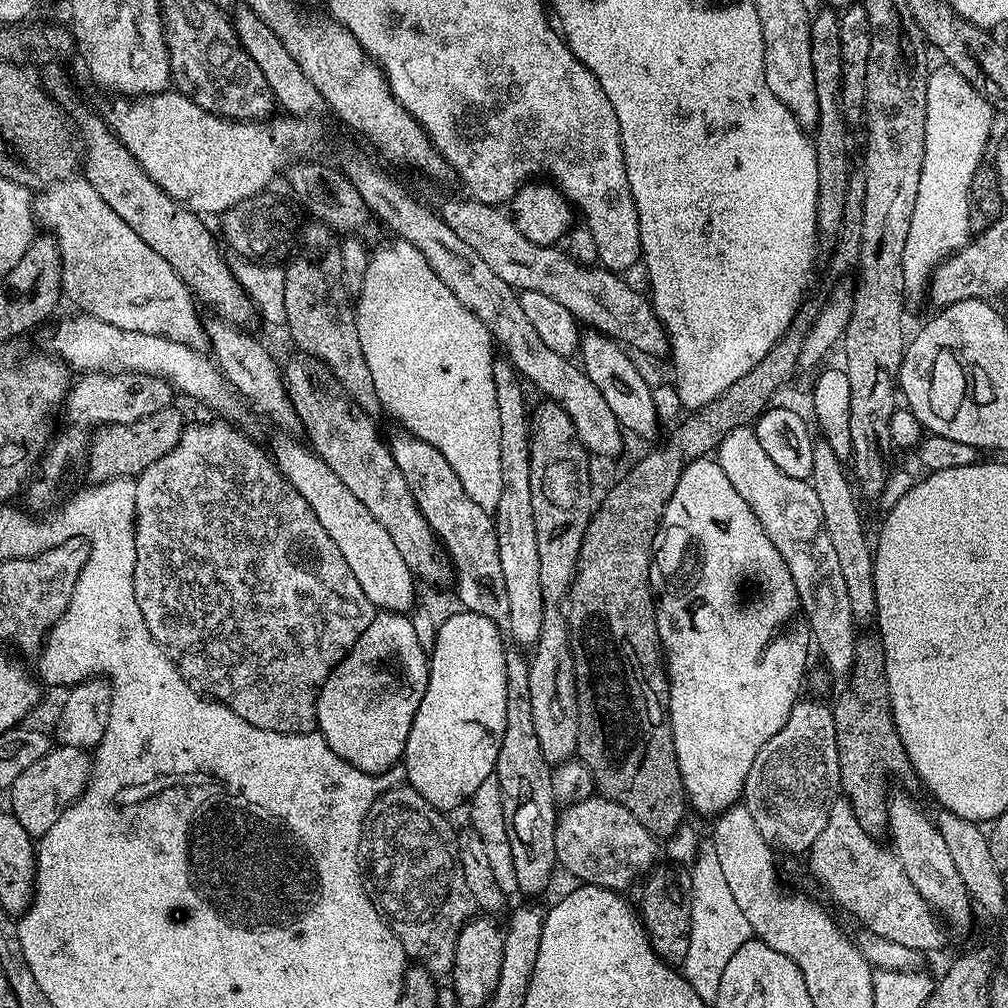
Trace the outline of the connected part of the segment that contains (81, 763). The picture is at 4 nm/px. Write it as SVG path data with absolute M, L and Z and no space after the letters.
M57 745L18 774L8 789L9 809L22 823L22 828L34 838L44 836L58 818L84 792L94 771L94 760L87 749Z

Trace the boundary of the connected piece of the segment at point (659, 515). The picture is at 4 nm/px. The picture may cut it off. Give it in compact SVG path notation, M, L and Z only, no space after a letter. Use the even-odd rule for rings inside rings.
M805 299L798 311L792 313L792 325L784 330L783 336L776 339L774 346L770 346L766 358L762 358L758 366L751 368L747 374L742 374L742 378L738 378L734 386L714 398L714 402L689 411L675 425L677 428L669 434L668 441L661 448L646 453L605 494L601 504L599 501L582 538L576 577L572 580L572 588L568 591L566 601L578 694L576 756L592 772L595 791L599 795L626 806L626 810L630 810L630 814L634 814L634 818L638 818L642 826L646 826L660 838L671 836L686 820L686 793L674 750L672 722L668 719L668 669L656 625L656 602L652 591L652 558L656 536L660 532L660 521L664 519L664 508L682 478L684 467L691 460L715 453L726 434L730 434L730 430L755 425L775 401L772 399L779 394L780 387L791 382L792 375L800 368L802 342L812 323L818 318L820 307L819 303Z

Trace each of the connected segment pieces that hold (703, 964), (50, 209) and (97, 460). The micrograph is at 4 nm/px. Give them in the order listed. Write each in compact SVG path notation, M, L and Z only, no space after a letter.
M704 850L697 855L690 865L690 883L694 931L690 938L690 950L686 950L682 971L690 986L694 986L698 998L702 998L705 1006L710 1006L718 998L718 986L722 983L722 974L726 971L730 958L734 958L738 946L753 939L754 933L746 914L742 914L734 893L726 883L716 852Z
M86 178L59 180L43 189L35 197L34 215L45 229L51 230L60 247L62 258L63 295L77 304L81 313L94 316L111 325L124 330L134 330L144 334L165 336L171 340L188 344L191 348L203 349L206 344L206 324L200 321L200 312L196 309L197 297L186 282L158 254L158 250L150 250L146 242L126 222L110 210L108 203L94 190L94 186Z
M179 407L163 408L141 420L131 420L129 424L106 424L95 433L94 443L90 448L90 459L86 464L96 482L113 480L119 476L133 478L146 471L162 454L174 450L178 438L182 438L186 427L186 419L178 410Z

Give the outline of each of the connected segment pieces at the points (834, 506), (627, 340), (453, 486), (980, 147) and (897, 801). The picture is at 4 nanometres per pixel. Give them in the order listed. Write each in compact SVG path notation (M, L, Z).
M817 439L813 446L813 470L810 483L814 494L818 494L818 502L822 502L822 514L826 522L826 530L830 534L830 542L838 553L838 563L842 566L842 575L846 578L846 590L850 597L850 610L854 610L857 625L871 625L876 618L876 595L874 594L874 555L870 536L864 533L864 524L860 521L860 508L856 505L857 493L849 473L844 473L845 465L830 450L830 442Z
M471 198L464 200L442 201L438 205L440 216L446 222L446 226L450 226L450 230L454 230L454 234L458 234L458 238L462 238L462 242L474 246L474 250L478 250L478 255L486 258L486 266L490 266L490 270L494 270L494 274L498 274L498 278L502 278L502 282L523 292L538 290L540 294L550 294L550 298L554 298L554 302L562 302L562 306L566 306L566 310L570 310L570 314L574 314L577 321L583 322L585 325L588 323L591 329L620 341L629 349L637 348L638 351L649 352L652 356L660 356L663 352L665 355L669 351L668 334L656 309L652 307L651 299L643 291L641 291L642 293L635 292L624 281L627 279L623 275L609 272L603 266L580 264L573 256L569 256L567 251L551 244L530 242L530 238L526 238L526 234L522 234L522 230L518 230L511 215L503 207L483 204L482 201Z
M411 434L399 435L390 440L392 457L398 462L398 470L402 470L406 486L410 486L410 494L414 494L426 522L452 559L456 596L467 611L482 614L493 620L497 628L507 629L510 598L506 598L506 578L502 578L502 561L498 558L495 519L466 494L458 474L454 474L454 466L442 458L437 448Z
M951 66L933 67L928 73L926 86L926 146L922 158L922 178L918 178L918 202L914 202L914 218L910 218L910 234L906 234L906 250L902 254L905 293L923 293L932 279L932 272L948 256L952 256L961 246L968 243L970 226L970 182L974 182L974 170L985 163L984 151L992 136L991 100L963 75L961 69Z
M893 791L888 797L888 827L892 832L891 847L902 862L902 870L906 870L906 878L914 882L914 886L932 907L949 925L956 928L968 928L972 924L972 908L974 901L968 895L962 882L962 874L958 874L958 866L954 866L954 858L950 858L950 849L946 846L946 838L942 838L937 821L924 813L924 808L911 796L911 791Z

